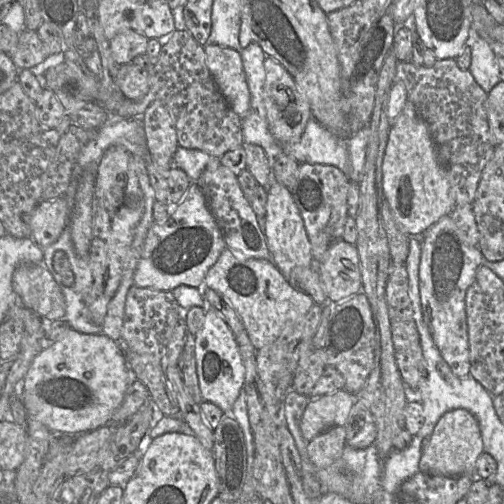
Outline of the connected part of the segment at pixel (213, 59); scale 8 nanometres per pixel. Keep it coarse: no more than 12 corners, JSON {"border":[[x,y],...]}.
{"border":[[205,47],[208,69],[242,119],[250,91],[240,54]]}

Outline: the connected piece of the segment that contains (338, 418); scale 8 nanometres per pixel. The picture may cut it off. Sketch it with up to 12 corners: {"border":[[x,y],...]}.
{"border":[[345,389],[311,399],[300,422],[311,441],[345,426],[355,396]]}

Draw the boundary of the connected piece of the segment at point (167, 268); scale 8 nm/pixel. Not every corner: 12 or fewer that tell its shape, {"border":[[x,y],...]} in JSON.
{"border":[[192,182],[148,231],[134,286],[203,288],[226,248]]}

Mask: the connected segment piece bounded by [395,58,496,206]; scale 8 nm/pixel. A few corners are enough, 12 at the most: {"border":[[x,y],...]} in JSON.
{"border":[[453,58],[397,62],[456,206],[496,146],[488,93]]}

